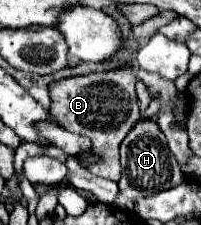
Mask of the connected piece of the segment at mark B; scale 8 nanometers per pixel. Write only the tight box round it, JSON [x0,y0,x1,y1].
[50,68,140,180]

